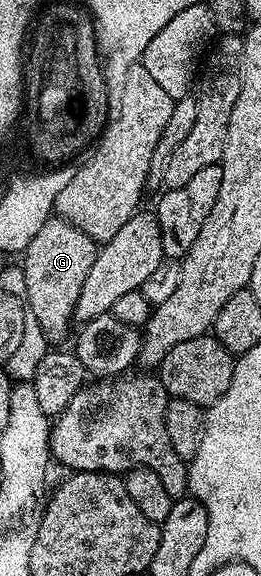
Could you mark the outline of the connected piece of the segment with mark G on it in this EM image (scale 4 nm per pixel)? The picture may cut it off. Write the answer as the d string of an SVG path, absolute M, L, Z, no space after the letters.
M58 215L52 217L33 235L29 247L21 254L21 266L25 275L25 300L29 314L37 319L48 342L63 341L73 329L77 307L77 295L81 295L81 283L93 267L97 243L89 235Z

